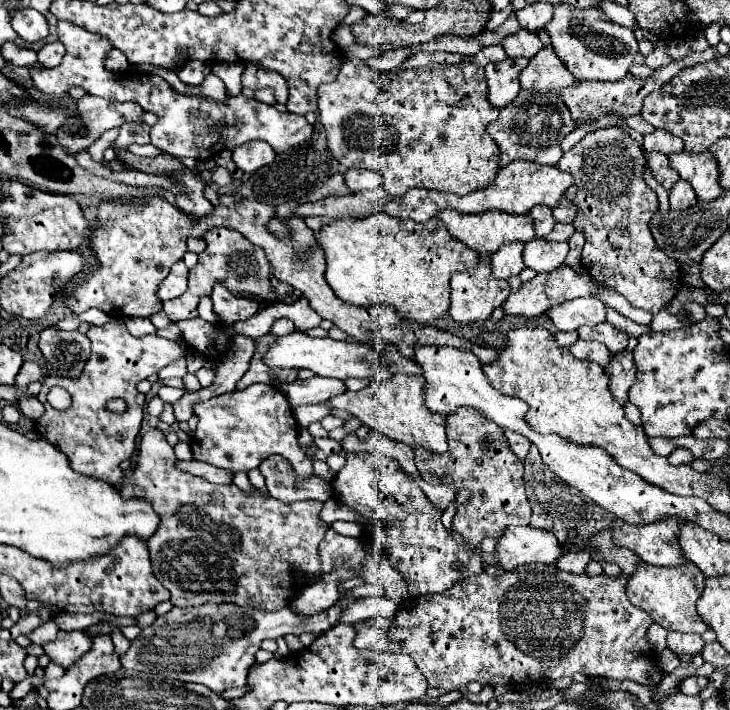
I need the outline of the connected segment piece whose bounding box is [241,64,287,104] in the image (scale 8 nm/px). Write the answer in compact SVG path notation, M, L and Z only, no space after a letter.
M245 64L241 82L245 88L251 88L251 90L271 88L275 92L277 102L281 102L281 104L287 102L287 84L279 74L275 74L271 70L263 70L263 68L257 68L253 64Z

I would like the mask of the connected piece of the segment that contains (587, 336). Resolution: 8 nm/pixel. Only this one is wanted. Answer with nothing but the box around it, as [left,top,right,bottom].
[579,322,629,354]

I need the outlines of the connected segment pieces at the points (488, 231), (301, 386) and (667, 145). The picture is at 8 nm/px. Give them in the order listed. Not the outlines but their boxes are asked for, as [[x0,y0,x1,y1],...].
[[437,210,535,254],[279,376,345,410],[643,130,683,154]]

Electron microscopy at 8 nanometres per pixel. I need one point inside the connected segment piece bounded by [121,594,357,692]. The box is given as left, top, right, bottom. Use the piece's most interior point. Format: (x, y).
(214, 644)

